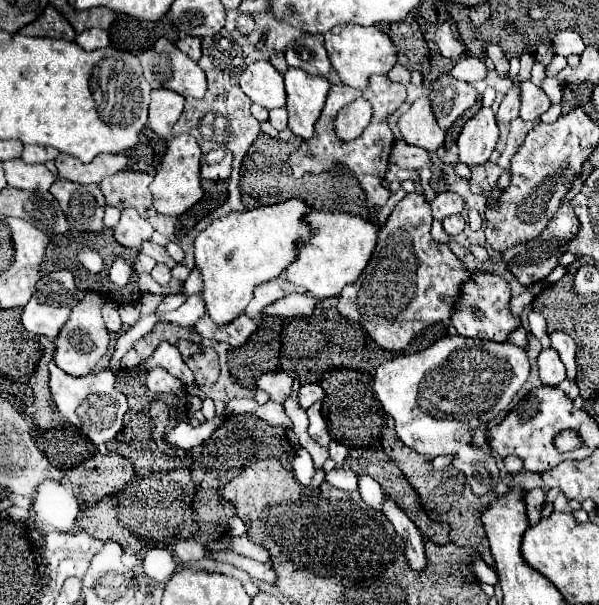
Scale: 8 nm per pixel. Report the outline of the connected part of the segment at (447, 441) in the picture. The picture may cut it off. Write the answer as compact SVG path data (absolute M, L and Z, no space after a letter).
M443 336L421 352L379 364L375 380L371 380L371 392L385 414L395 420L395 434L405 446L425 456L455 453L452 465L465 474L475 496L485 496L495 490L501 472L493 456L472 448L473 428L503 416L527 376L529 360L523 348L507 342L493 344L489 340Z

